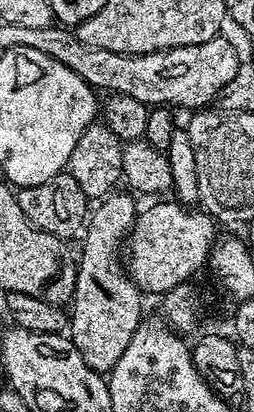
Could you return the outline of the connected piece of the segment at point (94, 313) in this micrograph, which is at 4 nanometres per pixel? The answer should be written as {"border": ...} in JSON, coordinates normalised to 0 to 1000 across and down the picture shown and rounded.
{"border":[[[445,468],[390,485],[382,502],[394,505],[382,512],[374,505],[343,534],[339,558],[327,563],[331,602],[315,619],[307,609],[299,641],[299,701],[283,711],[276,738],[276,820],[307,857],[323,857],[323,876],[339,876],[354,896],[398,905],[441,900],[449,886],[465,886],[465,867],[496,857],[512,818],[528,818],[559,782],[559,709],[480,655],[476,631],[472,638],[457,631],[472,587],[484,580],[492,587],[535,549],[543,500],[516,483],[524,476],[504,473]]]}

